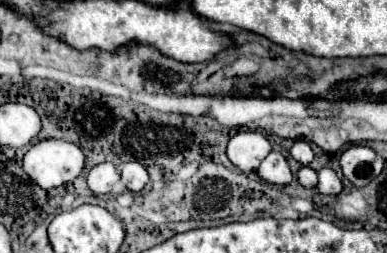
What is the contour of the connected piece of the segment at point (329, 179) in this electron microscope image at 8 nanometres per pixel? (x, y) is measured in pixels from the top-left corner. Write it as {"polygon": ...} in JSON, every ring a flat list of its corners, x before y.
{"polygon":[[321,168,319,170,319,184,317,184,317,190,321,194,339,194,341,192,341,180,339,176,331,170,331,168]]}

